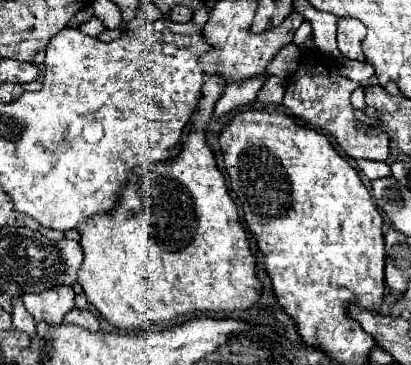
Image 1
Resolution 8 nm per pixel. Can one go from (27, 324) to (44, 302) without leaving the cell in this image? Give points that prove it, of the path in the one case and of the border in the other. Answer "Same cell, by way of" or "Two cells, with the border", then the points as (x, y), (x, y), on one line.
Two cells, with the border (23, 297), (23, 303), (26, 307), (26, 310), (30, 313), (30, 316), (32, 316), (32, 318), (36, 320), (37, 323)

